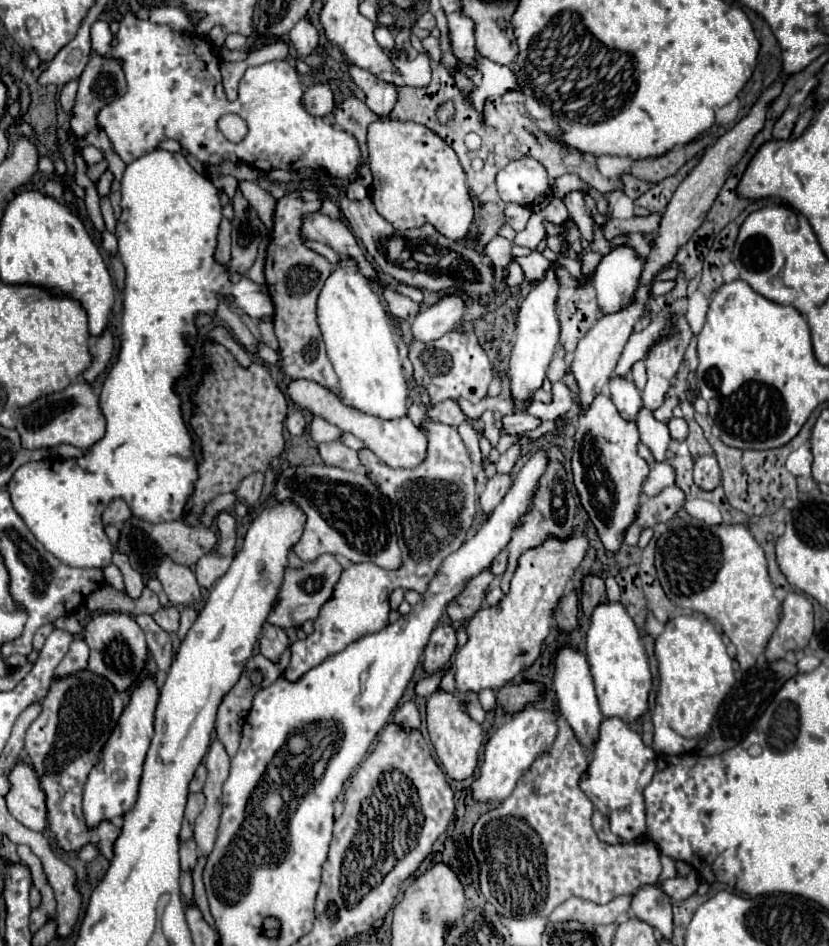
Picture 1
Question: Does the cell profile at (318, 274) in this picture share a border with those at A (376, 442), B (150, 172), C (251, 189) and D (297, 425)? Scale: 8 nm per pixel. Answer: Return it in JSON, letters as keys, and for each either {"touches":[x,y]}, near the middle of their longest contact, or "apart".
{"A":{"touches":[315,382]},"B":{"touches":[272,305]},"C":{"touches":[273,215]},"D":"apart"}

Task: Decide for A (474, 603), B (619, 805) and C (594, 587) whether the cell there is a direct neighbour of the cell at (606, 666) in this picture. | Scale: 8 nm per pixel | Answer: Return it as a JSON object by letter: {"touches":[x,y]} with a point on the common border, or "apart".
{"A":"apart","B":{"touches":[618,717]},"C":{"touches":[595,606]}}

